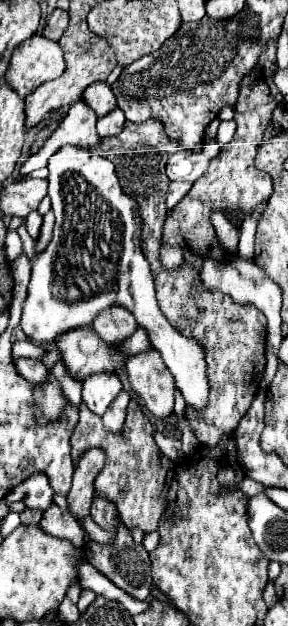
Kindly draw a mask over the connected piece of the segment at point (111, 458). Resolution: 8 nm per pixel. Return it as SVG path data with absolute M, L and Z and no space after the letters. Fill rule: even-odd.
M137 400L129 402L129 424L125 424L123 430L115 434L105 430L101 418L93 416L85 408L85 404L81 404L79 422L71 434L73 462L77 464L77 456L89 448L101 448L105 452L105 474L99 474L99 480L103 480L105 486L99 488L97 482L95 488L99 494L115 502L121 522L127 528L141 528L145 534L157 530L157 524L167 508L167 472L173 462L163 458L161 464L161 452L157 452L157 444L153 440L153 426L149 418L141 412Z

